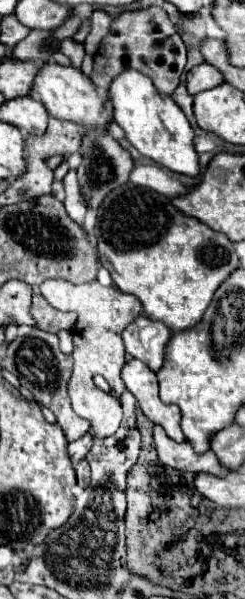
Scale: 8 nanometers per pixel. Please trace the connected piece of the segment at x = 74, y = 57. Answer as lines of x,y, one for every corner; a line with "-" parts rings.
67,38
67,40
61,44
61,52
71,60
71,66
73,66
73,68
81,68
81,62
83,62
83,56
85,56
81,44
77,44
77,42
73,42
71,38

